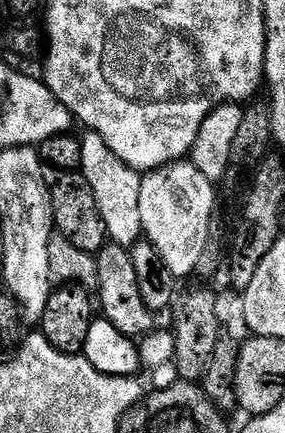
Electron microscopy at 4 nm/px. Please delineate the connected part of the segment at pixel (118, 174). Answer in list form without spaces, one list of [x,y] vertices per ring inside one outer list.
[[[86,132],[81,135],[82,168],[81,173],[92,184],[92,196],[96,196],[96,208],[100,208],[100,216],[106,225],[109,241],[115,246],[134,246],[142,237],[142,220],[140,218],[140,188],[143,175],[132,169],[127,162],[99,134]]]

